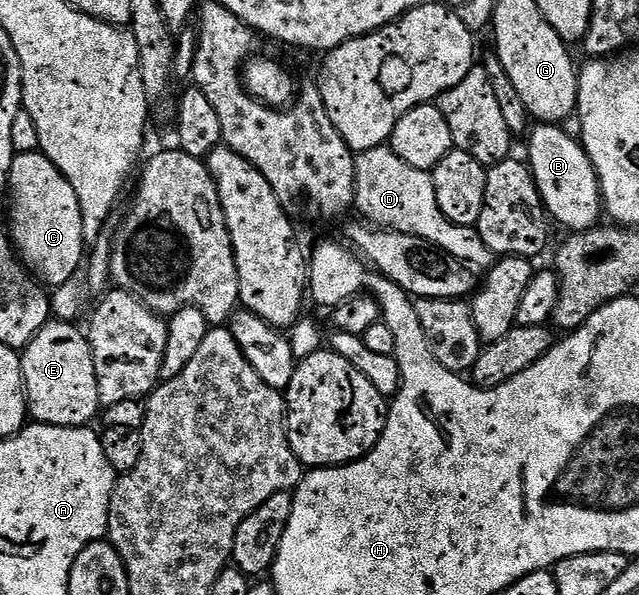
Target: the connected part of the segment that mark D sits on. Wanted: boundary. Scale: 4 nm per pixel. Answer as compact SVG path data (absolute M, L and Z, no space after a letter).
M388 147L368 149L357 157L355 205L358 210L361 208L361 213L365 216L362 218L374 226L391 229L394 233L415 235L473 267L489 267L494 264L495 255L487 247L487 243L483 243L476 228L456 225L445 218L435 199L432 176L424 169L403 163L403 159L399 159L399 155L395 155Z

